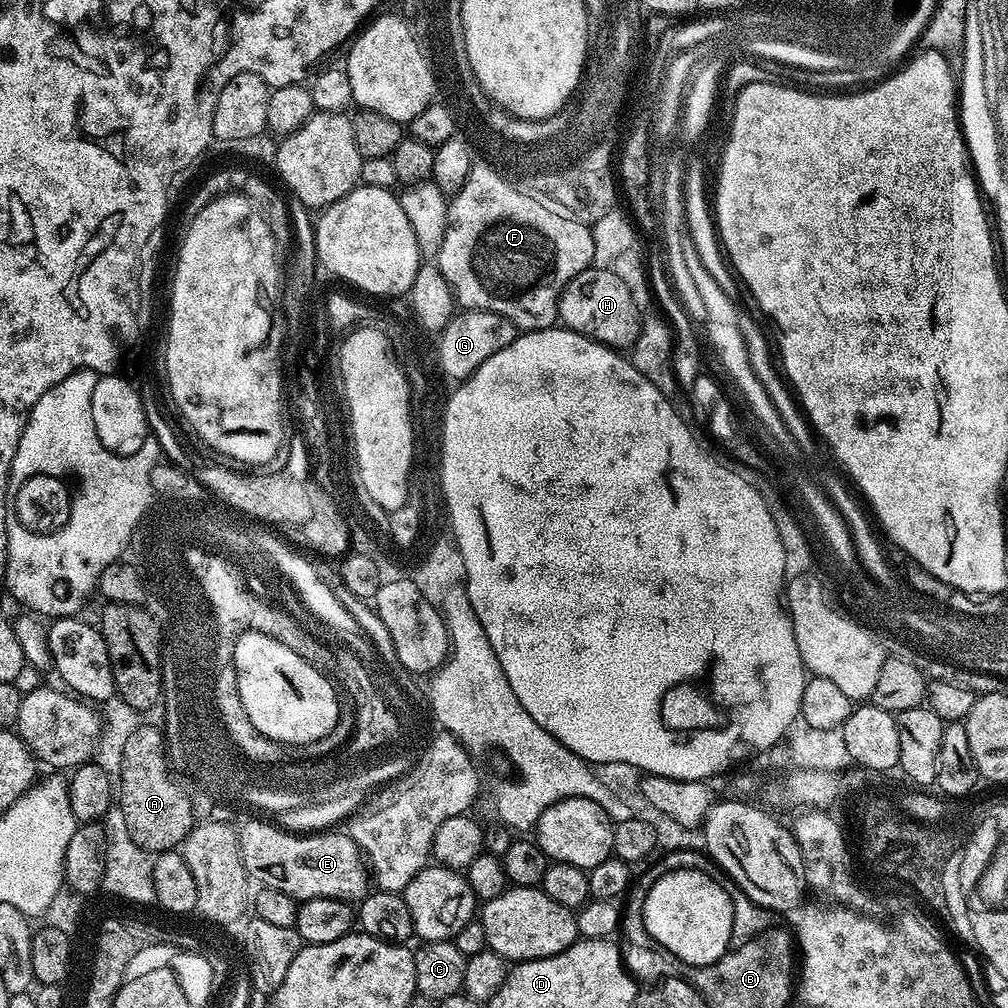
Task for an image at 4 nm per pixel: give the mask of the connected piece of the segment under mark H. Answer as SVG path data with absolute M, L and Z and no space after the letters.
M591 267L576 275L564 287L557 315L561 325L572 332L582 333L600 344L622 350L631 347L640 333L640 310L634 297L633 291L613 269Z

